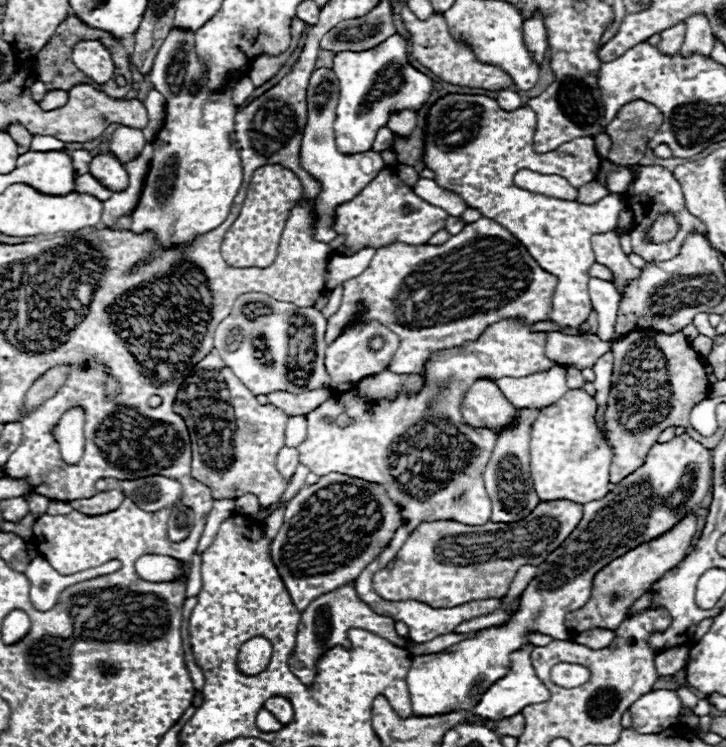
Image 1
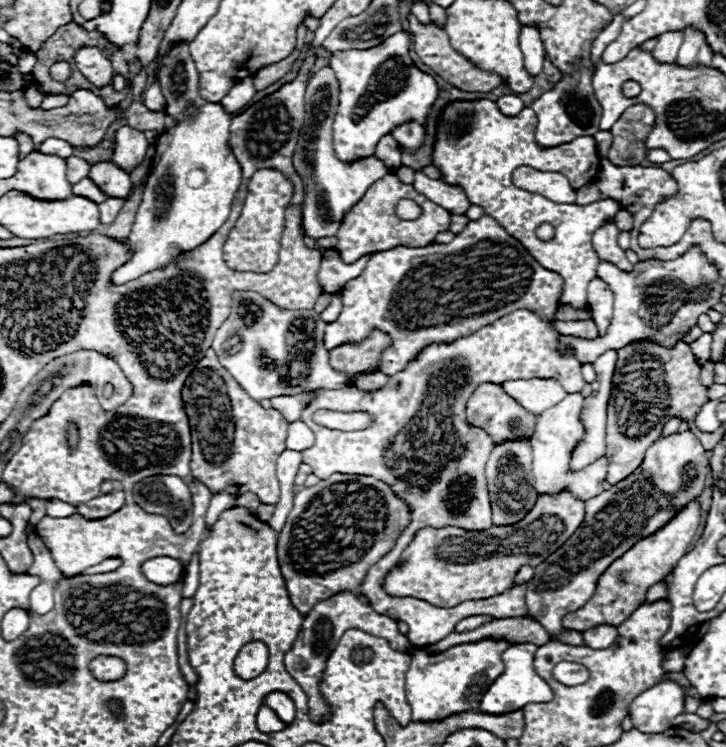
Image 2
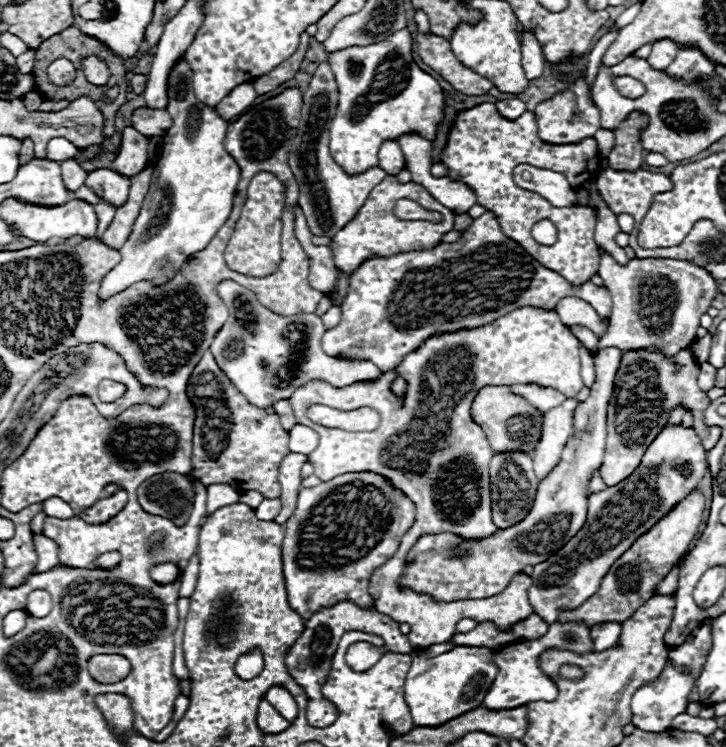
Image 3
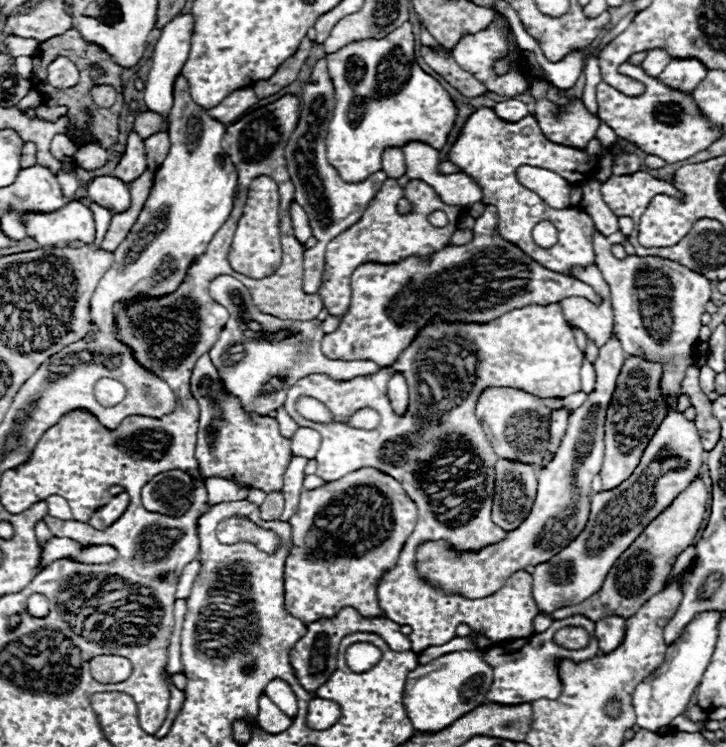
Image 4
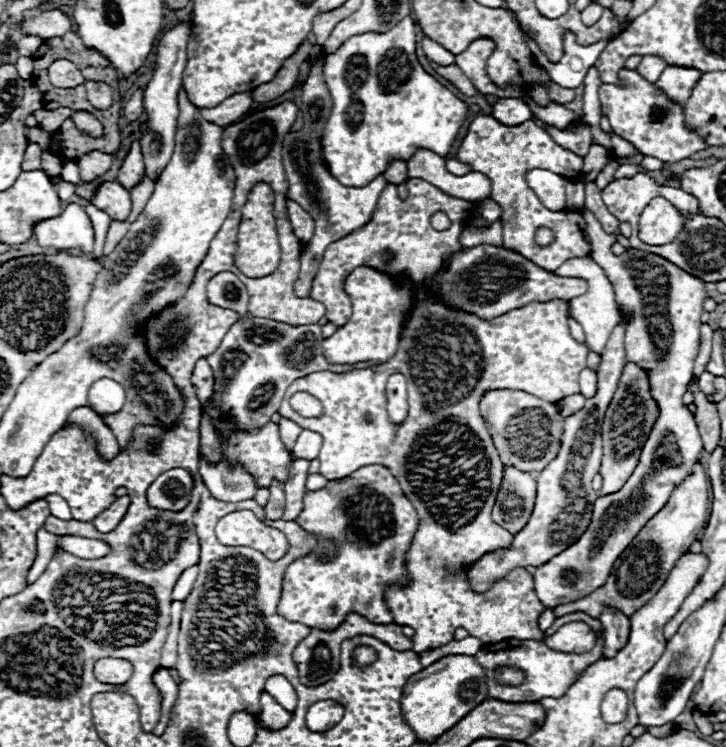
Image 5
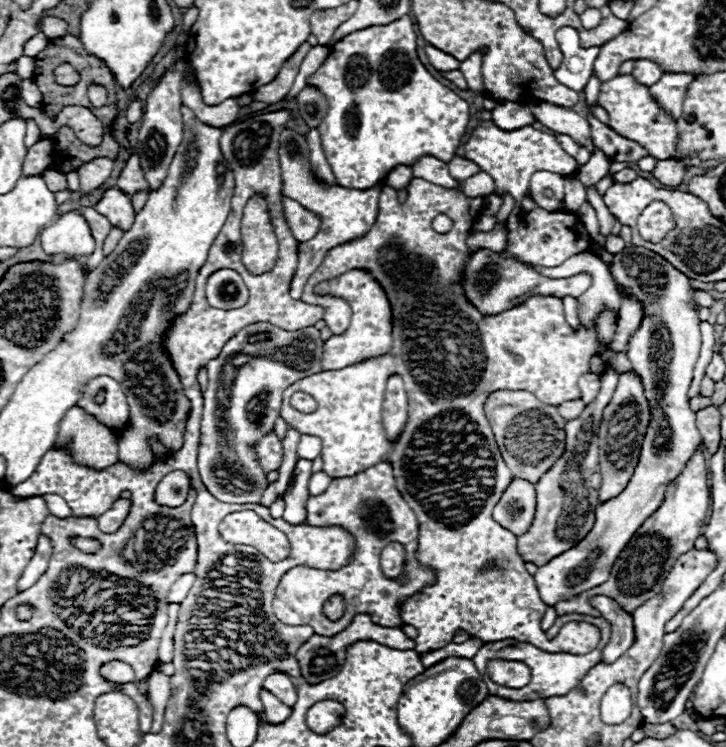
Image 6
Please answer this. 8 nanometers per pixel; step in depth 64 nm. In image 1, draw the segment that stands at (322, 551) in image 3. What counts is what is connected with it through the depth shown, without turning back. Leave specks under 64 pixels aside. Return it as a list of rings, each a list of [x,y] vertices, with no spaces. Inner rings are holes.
[[[332,472],[316,484],[304,486],[290,500],[284,524],[270,546],[272,560],[294,606],[304,612],[318,596],[344,584],[354,584],[402,524],[404,518],[398,504],[390,500],[386,490],[376,482]]]

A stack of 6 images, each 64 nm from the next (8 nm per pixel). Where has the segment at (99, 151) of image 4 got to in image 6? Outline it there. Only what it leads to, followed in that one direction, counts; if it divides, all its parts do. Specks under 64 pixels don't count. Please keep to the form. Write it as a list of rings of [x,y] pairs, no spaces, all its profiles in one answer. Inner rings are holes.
[[[96,158],[90,164],[84,164],[80,168],[80,190],[84,194],[90,194],[92,190],[100,188],[100,182],[104,182],[112,172],[112,162],[106,158]]]

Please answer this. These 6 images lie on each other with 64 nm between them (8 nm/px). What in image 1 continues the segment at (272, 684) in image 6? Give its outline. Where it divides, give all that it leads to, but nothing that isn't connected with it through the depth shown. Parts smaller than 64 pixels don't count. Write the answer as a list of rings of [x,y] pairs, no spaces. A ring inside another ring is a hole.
[[[272,696],[270,700],[266,700],[264,708],[270,710],[278,722],[282,722],[282,724],[292,722],[294,710],[292,710],[292,704],[290,704],[286,698],[282,698],[282,696],[276,696],[276,698],[274,698],[274,696]]]

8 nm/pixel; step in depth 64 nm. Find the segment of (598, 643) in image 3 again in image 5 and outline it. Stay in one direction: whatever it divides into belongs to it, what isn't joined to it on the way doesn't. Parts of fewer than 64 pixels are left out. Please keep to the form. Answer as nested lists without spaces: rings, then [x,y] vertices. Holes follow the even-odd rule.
[[[604,606],[600,614],[602,626],[606,628],[604,632],[604,656],[614,658],[630,638],[630,616],[622,614],[618,608]]]

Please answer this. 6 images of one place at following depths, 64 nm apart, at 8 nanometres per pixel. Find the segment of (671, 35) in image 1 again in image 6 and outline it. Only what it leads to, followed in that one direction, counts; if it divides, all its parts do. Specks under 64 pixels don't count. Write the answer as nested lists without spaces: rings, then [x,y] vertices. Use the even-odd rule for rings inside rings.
[[[640,60],[634,64],[634,70],[632,70],[632,76],[644,84],[644,86],[650,86],[650,84],[656,84],[660,78],[662,78],[662,70],[650,62],[650,60]]]

